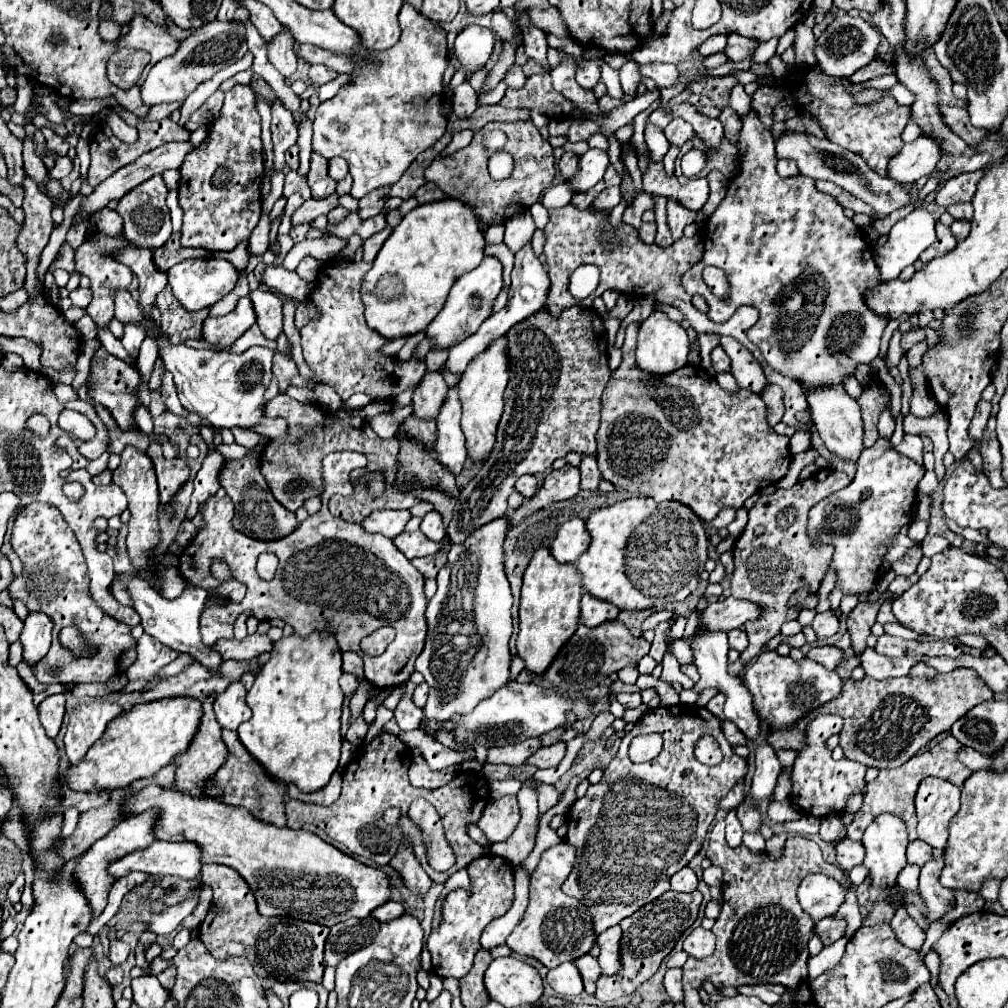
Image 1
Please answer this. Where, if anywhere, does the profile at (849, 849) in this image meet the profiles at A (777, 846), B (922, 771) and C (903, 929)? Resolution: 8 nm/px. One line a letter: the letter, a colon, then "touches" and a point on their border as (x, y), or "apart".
A: apart
B: touches (852, 840)
C: apart

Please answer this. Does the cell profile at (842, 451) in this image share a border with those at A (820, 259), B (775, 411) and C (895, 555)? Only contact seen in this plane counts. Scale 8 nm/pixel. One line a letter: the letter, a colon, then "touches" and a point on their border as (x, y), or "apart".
A: touches (824, 388)
B: apart
C: touches (859, 456)

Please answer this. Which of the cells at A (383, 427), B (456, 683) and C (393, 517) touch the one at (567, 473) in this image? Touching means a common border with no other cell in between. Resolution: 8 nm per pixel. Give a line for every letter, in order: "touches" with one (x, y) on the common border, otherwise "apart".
A: apart
B: touches (508, 519)
C: apart

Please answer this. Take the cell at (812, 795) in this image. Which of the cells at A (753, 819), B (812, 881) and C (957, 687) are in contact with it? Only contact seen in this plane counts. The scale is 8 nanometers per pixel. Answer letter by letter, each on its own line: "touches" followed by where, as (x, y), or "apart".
A: apart
B: apart
C: touches (824, 713)

